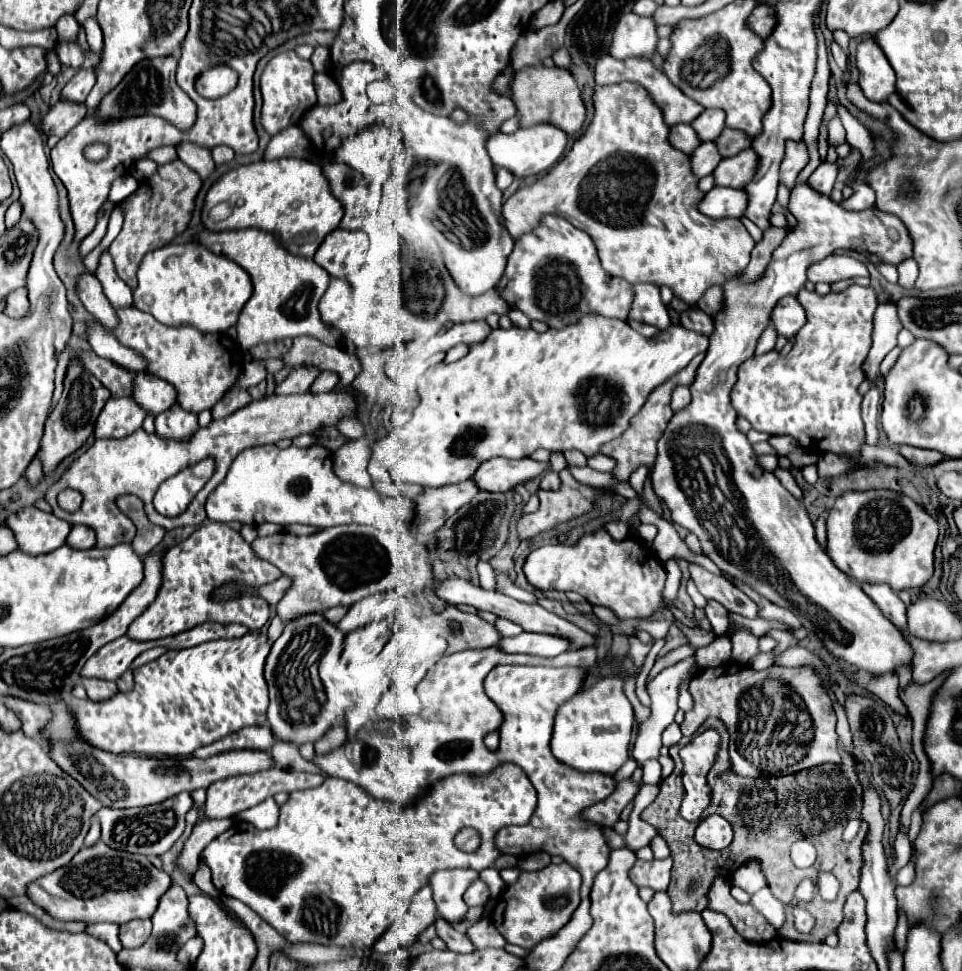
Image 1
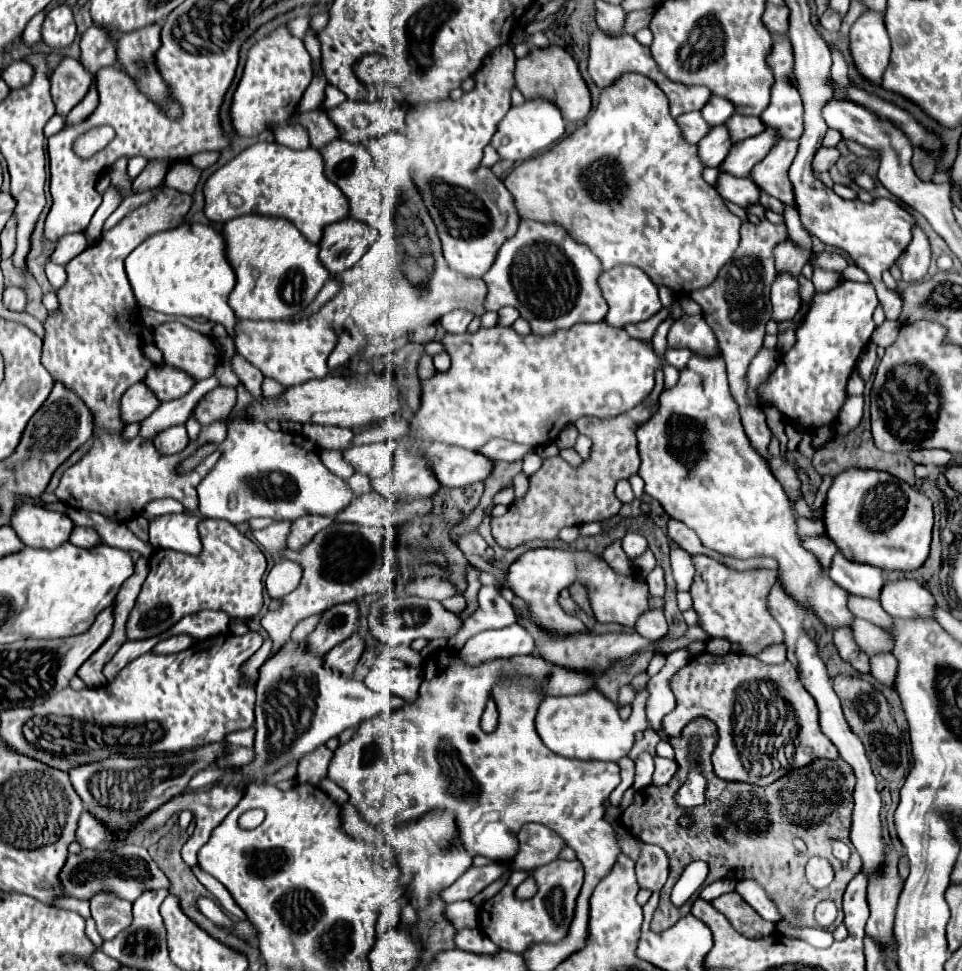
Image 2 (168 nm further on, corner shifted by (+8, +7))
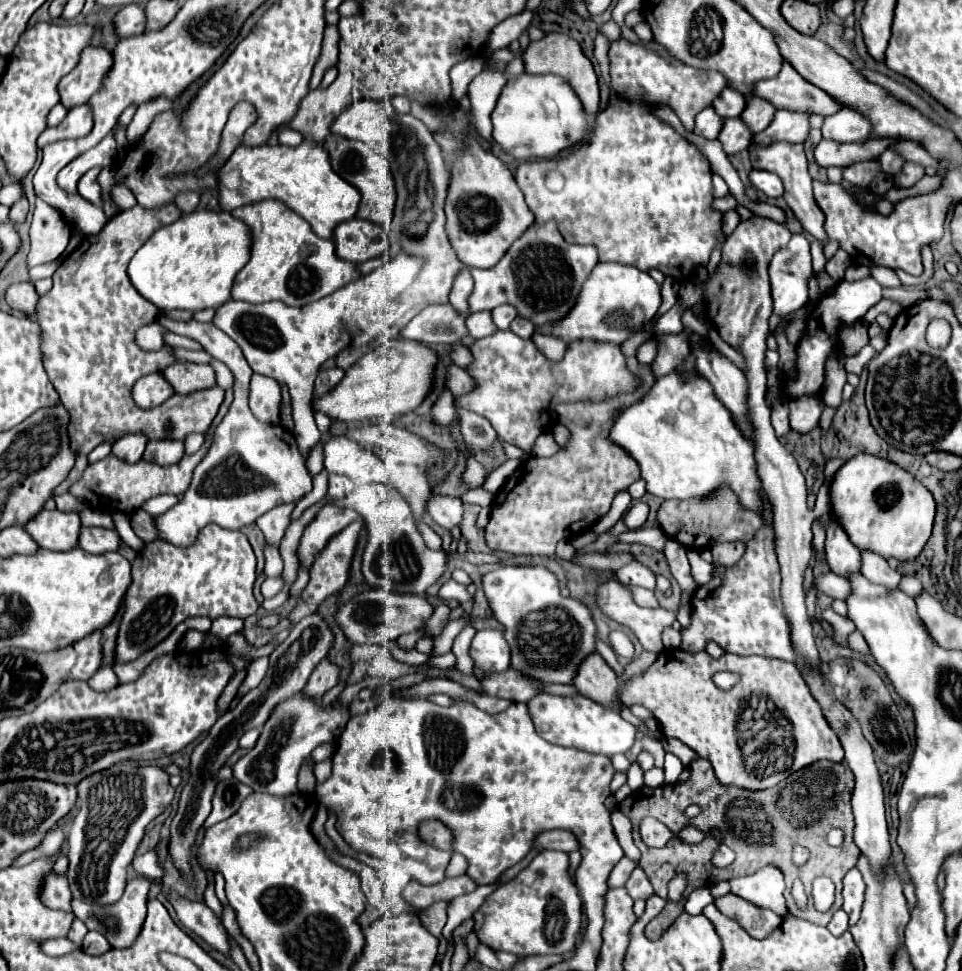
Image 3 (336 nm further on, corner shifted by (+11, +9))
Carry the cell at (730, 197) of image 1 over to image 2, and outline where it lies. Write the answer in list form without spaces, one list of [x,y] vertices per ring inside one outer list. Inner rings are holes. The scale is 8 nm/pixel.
[[[720,174],[716,190],[720,192],[722,198],[732,200],[742,208],[760,202],[760,186],[752,178],[736,178],[732,174]]]

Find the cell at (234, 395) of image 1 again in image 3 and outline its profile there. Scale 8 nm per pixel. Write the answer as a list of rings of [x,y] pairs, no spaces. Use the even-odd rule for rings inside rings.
[[[169,202],[165,206],[157,208],[141,208],[139,204],[117,212],[109,222],[103,226],[103,230],[95,236],[85,236],[81,246],[73,250],[57,268],[53,274],[53,288],[39,298],[37,302],[37,314],[35,320],[41,328],[41,354],[43,354],[43,366],[47,370],[47,376],[55,390],[59,392],[61,402],[71,412],[71,424],[69,424],[69,436],[73,442],[73,448],[77,454],[89,454],[95,446],[99,446],[105,440],[117,440],[123,434],[129,432],[143,432],[153,438],[177,438],[183,440],[191,432],[207,432],[213,418],[219,412],[219,406],[225,398],[225,390],[214,386],[209,389],[193,392],[189,395],[174,394],[161,406],[150,410],[141,410],[131,400],[131,388],[135,380],[149,372],[159,372],[175,358],[171,356],[171,348],[161,348],[157,352],[141,350],[135,344],[135,332],[151,324],[157,318],[157,308],[151,302],[145,302],[137,290],[133,290],[133,284],[127,278],[127,264],[131,256],[137,252],[137,248],[143,246],[143,242],[161,226],[171,224],[181,218],[181,210]]]

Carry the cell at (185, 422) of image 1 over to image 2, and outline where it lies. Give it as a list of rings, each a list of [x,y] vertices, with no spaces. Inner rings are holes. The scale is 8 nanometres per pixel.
[[[172,426],[166,432],[160,432],[154,438],[154,446],[156,450],[160,450],[162,454],[170,456],[170,454],[178,454],[188,446],[188,434],[186,434],[186,426]]]

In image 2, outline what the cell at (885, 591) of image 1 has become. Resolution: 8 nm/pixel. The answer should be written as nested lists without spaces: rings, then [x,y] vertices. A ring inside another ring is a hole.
[[[840,550],[832,558],[828,576],[840,588],[846,588],[846,592],[854,596],[862,596],[862,598],[874,598],[874,600],[878,600],[880,588],[884,584],[880,568],[846,560]]]

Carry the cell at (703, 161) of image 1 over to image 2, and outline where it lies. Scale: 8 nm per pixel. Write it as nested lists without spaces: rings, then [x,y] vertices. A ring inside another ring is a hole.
[[[714,126],[704,140],[698,144],[698,154],[706,166],[720,166],[732,148],[732,140],[728,136],[726,126]]]

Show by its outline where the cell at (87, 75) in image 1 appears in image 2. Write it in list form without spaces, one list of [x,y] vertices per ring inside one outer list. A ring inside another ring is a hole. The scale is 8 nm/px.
[[[92,24],[82,34],[80,48],[82,48],[82,56],[80,56],[82,64],[94,74],[104,66],[116,64],[116,60],[118,60],[114,32],[104,26],[98,26],[98,24]]]

